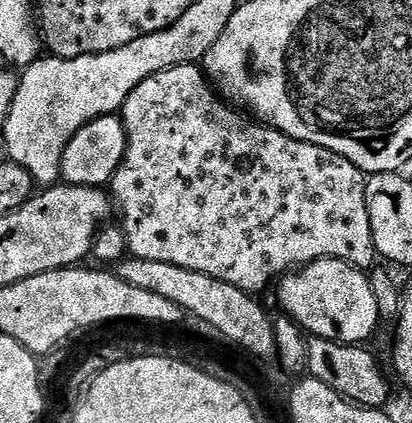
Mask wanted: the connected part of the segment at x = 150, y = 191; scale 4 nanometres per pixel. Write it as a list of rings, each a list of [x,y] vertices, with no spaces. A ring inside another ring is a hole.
[[[201,65],[177,66],[148,76],[148,80],[141,82],[128,96],[128,100],[122,105],[120,117],[126,129],[128,148],[120,168],[114,173],[114,179],[110,182],[108,190],[116,203],[117,213],[118,210],[122,213],[120,225],[126,234],[126,250],[133,257],[156,260],[160,264],[176,264],[192,272],[204,272],[204,276],[224,280],[236,288],[245,290],[251,296],[257,295],[259,293],[257,290],[264,289],[270,281],[273,283],[306,266],[309,262],[315,262],[321,258],[335,258],[348,263],[349,266],[357,266],[363,272],[369,271],[375,265],[373,262],[376,262],[376,251],[366,203],[367,175],[363,174],[360,168],[356,168],[356,164],[344,160],[344,156],[328,148],[320,148],[316,144],[289,138],[274,127],[267,126],[258,120],[251,120],[245,113],[231,108],[216,93],[215,87],[208,81]]]

